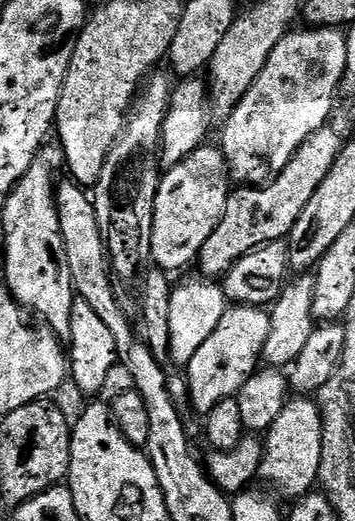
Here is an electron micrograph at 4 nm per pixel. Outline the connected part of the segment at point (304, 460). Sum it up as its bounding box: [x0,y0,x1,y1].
[258,399,322,499]

